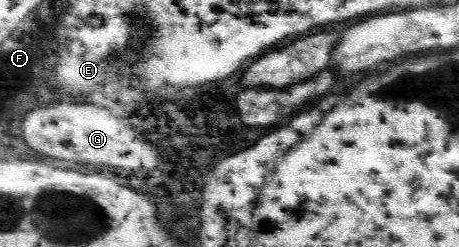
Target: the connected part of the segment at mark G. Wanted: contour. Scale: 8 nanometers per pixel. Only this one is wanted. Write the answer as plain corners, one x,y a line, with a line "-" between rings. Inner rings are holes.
50,104
32,110
24,120
24,138
32,150
48,154
52,158
66,158
92,164
108,164
116,168
144,168
152,170
160,160
158,150
142,138
142,132
130,128
126,122
114,118
106,108
92,104

